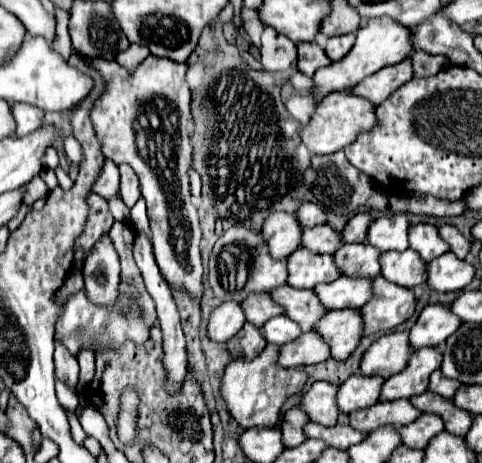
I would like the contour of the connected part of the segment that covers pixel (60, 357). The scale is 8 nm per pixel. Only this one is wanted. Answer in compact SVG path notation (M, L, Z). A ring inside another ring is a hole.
M55 339L55 375L59 379L63 379L71 389L75 389L75 385L79 381L79 377L77 377L79 375L79 365L77 365L75 357L57 339Z

